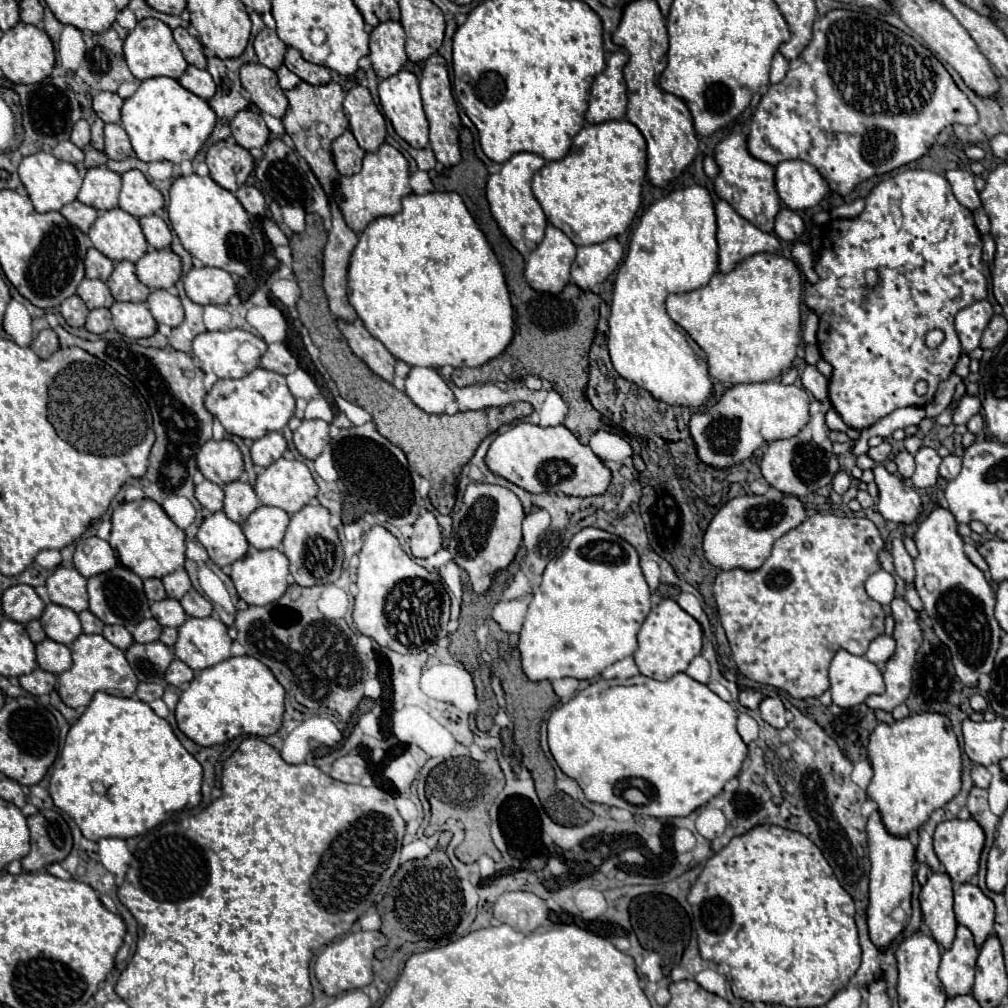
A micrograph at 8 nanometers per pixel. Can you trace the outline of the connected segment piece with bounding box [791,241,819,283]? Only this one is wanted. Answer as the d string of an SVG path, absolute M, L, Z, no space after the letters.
M797 241L791 249L791 255L793 259L799 263L799 267L803 269L803 275L809 283L817 283L819 277L813 269L813 249L811 249L811 243L805 243L805 241Z

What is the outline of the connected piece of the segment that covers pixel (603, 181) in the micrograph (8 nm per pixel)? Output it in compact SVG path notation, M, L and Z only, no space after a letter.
M605 121L597 125L585 125L575 137L565 159L545 163L533 177L533 195L541 203L547 221L561 229L575 245L595 245L607 241L609 237L617 237L625 233L631 225L639 205L641 205L641 189L647 173L647 143L641 131L625 121Z

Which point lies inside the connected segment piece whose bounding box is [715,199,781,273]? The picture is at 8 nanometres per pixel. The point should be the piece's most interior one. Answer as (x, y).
(737, 238)

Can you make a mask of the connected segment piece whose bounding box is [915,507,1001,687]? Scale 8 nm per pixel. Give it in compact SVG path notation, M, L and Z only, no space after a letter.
M939 507L929 513L929 517L919 525L915 533L915 543L919 549L919 557L915 559L915 589L925 605L925 611L931 619L935 635L941 643L945 643L951 651L951 663L955 667L955 675L967 687L975 687L981 675L989 675L993 671L993 661L1001 641L1001 627L993 615L995 593L985 579L983 571L977 569L963 553L963 539L957 533L957 521L951 511Z

